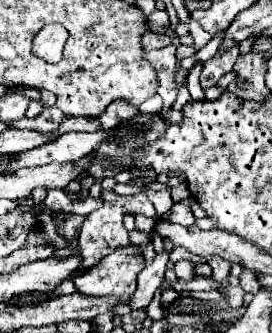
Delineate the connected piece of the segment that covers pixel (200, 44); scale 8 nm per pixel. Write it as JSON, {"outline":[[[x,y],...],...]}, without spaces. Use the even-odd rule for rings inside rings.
{"outline":[[[192,20],[189,25],[190,35],[194,39],[194,49],[196,52],[202,49],[211,39],[212,36],[208,34],[196,21]]]}

